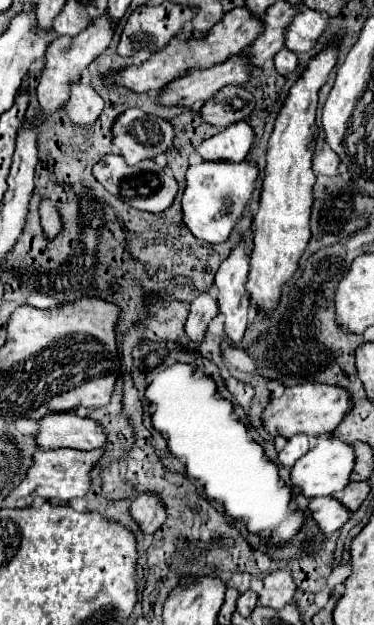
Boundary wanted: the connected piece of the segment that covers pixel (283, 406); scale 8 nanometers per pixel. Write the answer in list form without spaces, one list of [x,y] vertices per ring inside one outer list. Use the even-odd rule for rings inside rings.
[[[303,382],[299,386],[285,388],[285,394],[281,398],[273,398],[269,406],[263,412],[263,426],[269,434],[281,434],[283,438],[291,438],[293,434],[331,434],[343,418],[353,410],[351,394],[343,386],[331,386],[331,384],[319,384],[319,382]]]

